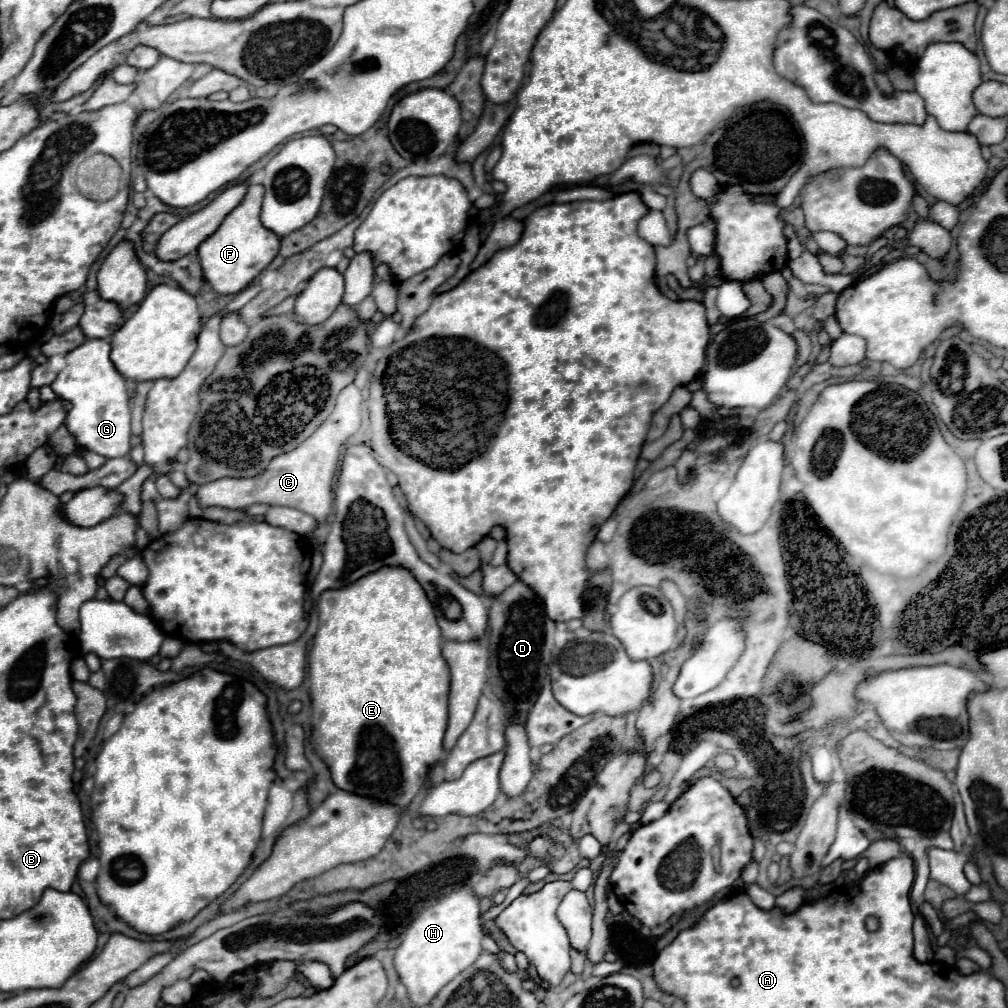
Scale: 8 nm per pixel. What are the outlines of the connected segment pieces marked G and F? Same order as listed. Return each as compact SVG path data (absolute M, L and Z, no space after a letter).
M86 340L78 348L66 354L66 366L50 384L56 396L68 400L72 410L68 412L66 426L76 436L78 446L98 452L106 458L128 456L130 452L130 396L126 378L116 370L110 360L108 340Z
M248 186L246 198L224 218L220 228L198 246L198 258L204 270L204 280L218 294L238 294L244 290L278 254L280 238L262 226L260 208L264 198L264 186Z

